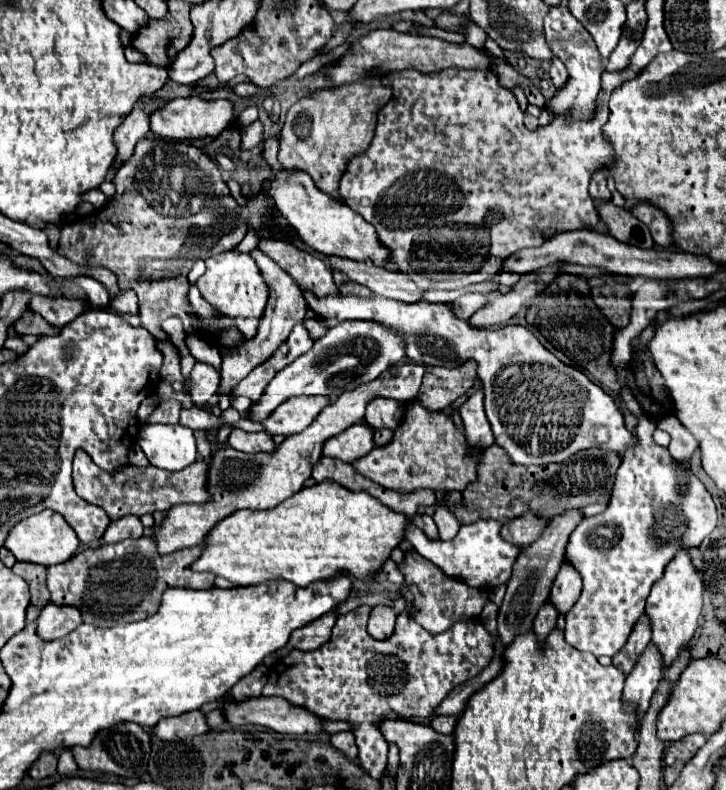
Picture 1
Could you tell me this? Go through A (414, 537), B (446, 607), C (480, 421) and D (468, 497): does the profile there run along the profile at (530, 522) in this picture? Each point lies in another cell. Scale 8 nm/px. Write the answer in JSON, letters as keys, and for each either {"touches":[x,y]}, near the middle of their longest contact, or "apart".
{"A":{"touches":[508,541]},"B":"apart","C":"apart","D":{"touches":[525,512]}}

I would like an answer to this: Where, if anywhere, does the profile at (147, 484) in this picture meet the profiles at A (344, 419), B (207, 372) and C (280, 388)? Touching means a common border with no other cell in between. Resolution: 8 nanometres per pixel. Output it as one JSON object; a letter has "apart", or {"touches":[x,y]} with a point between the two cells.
{"A":{"touches":[193,502]},"B":"apart","C":"apart"}

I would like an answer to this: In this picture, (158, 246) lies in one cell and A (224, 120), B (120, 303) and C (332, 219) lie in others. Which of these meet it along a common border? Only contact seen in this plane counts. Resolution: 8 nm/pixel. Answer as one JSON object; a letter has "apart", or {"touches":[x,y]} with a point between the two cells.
{"A":{"touches":[172,139]},"B":{"touches":[137,296]},"C":{"touches":[270,198]}}

